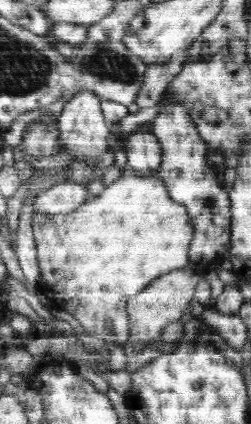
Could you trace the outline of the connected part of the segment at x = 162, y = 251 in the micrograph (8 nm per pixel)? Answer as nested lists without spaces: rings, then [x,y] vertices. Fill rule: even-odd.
[[[131,171],[122,174],[98,196],[87,199],[70,213],[34,213],[32,228],[42,277],[36,291],[49,298],[53,306],[73,315],[88,335],[123,346],[129,337],[127,300],[158,277],[187,268],[193,229],[188,218],[187,208],[171,199],[158,171],[150,176],[139,176]]]

